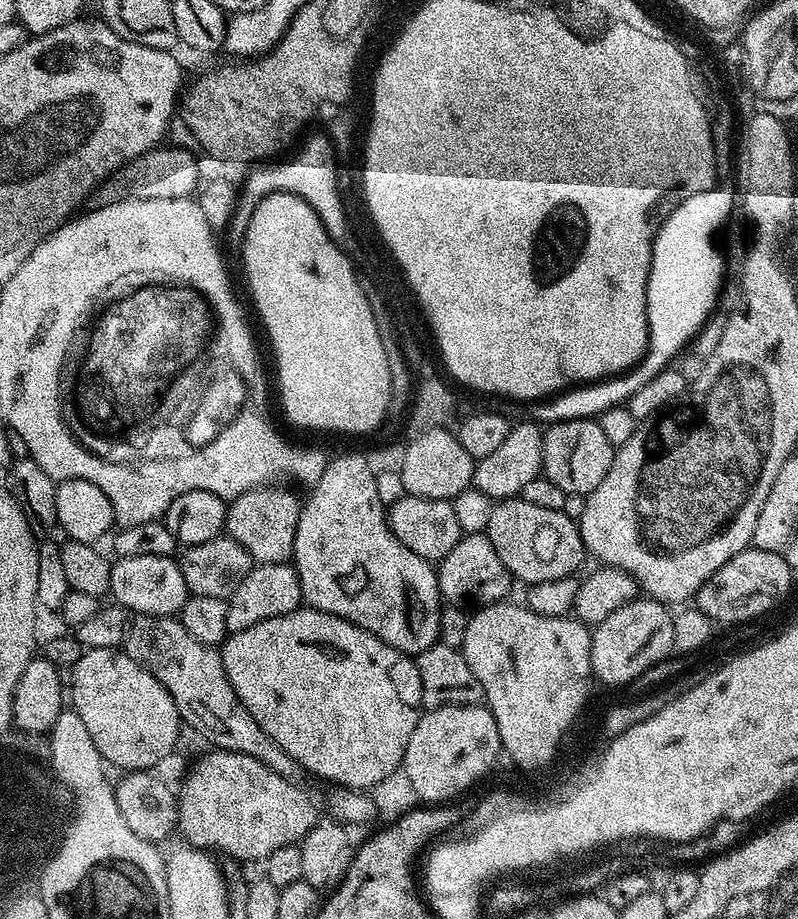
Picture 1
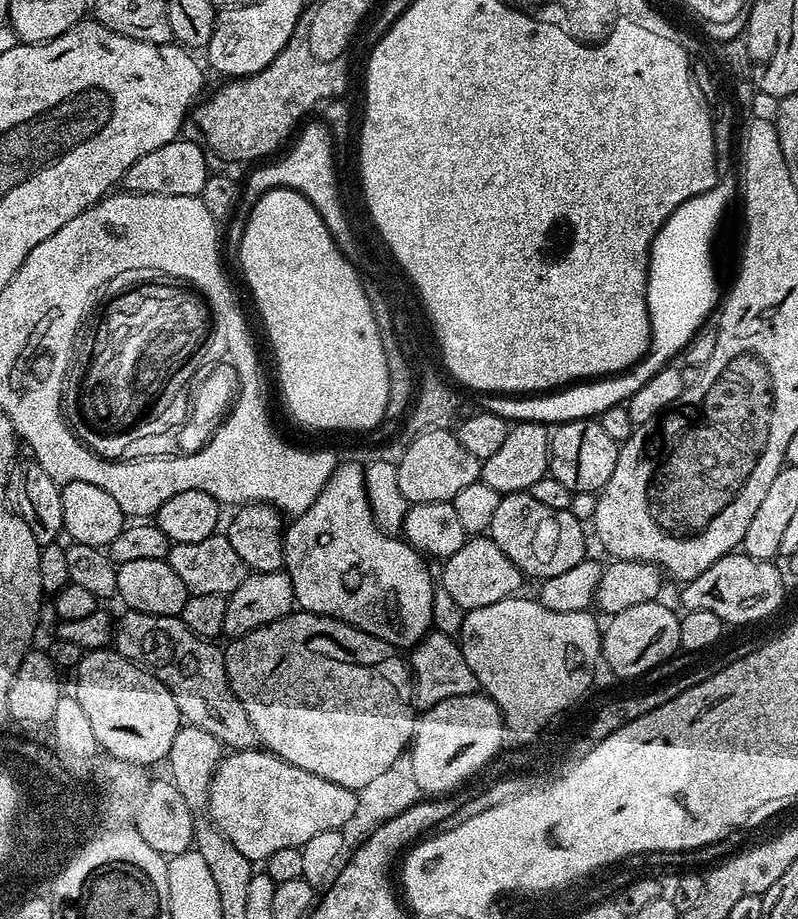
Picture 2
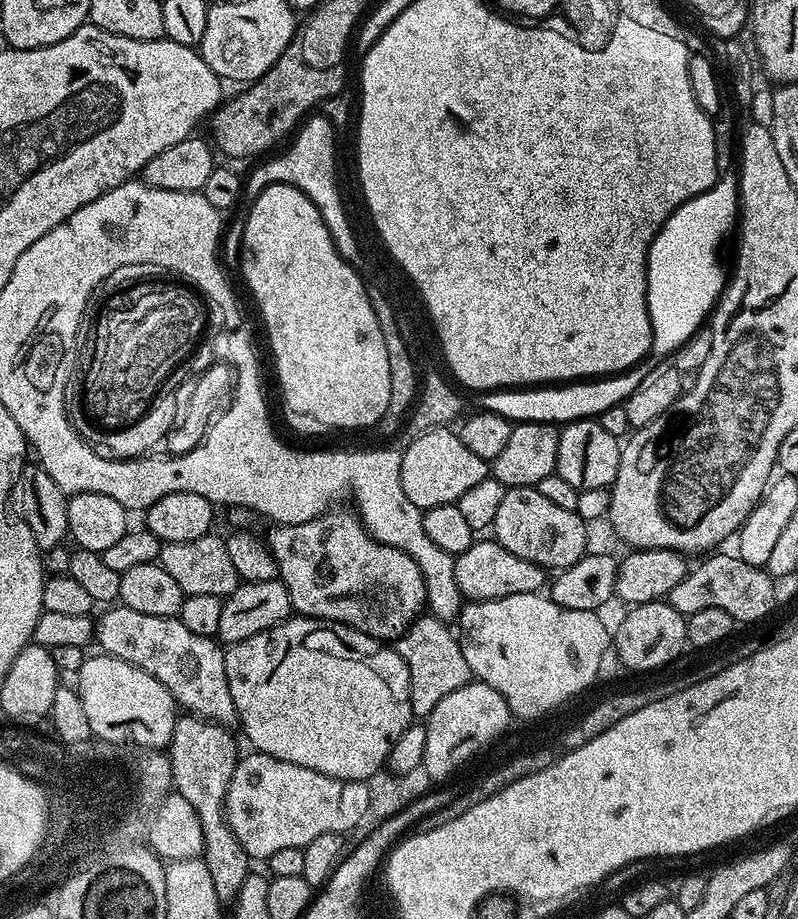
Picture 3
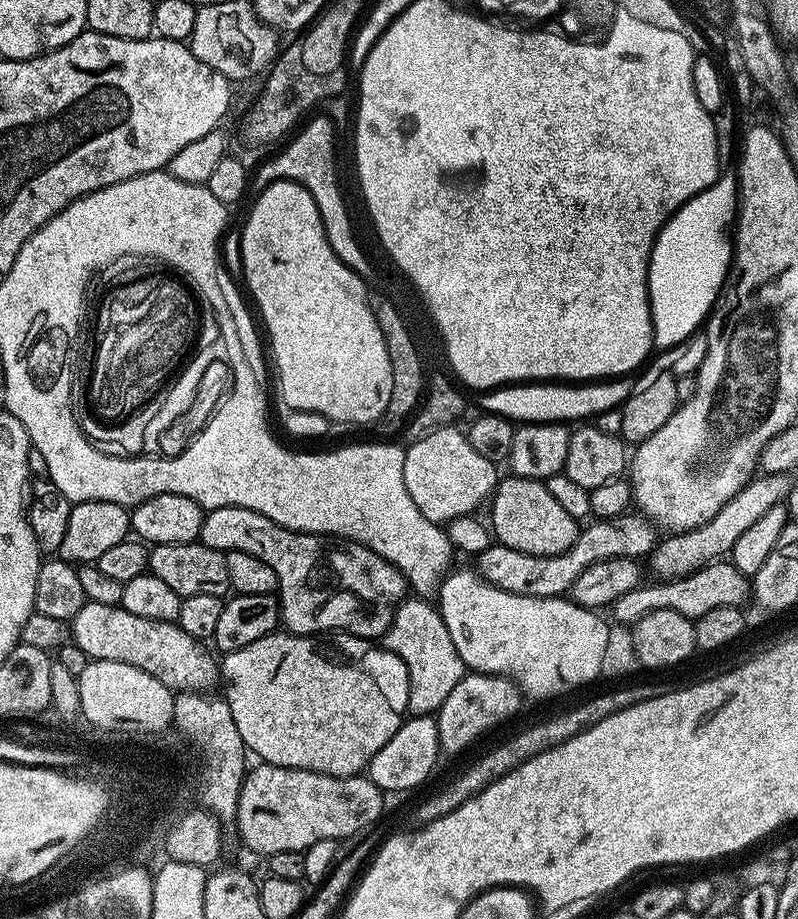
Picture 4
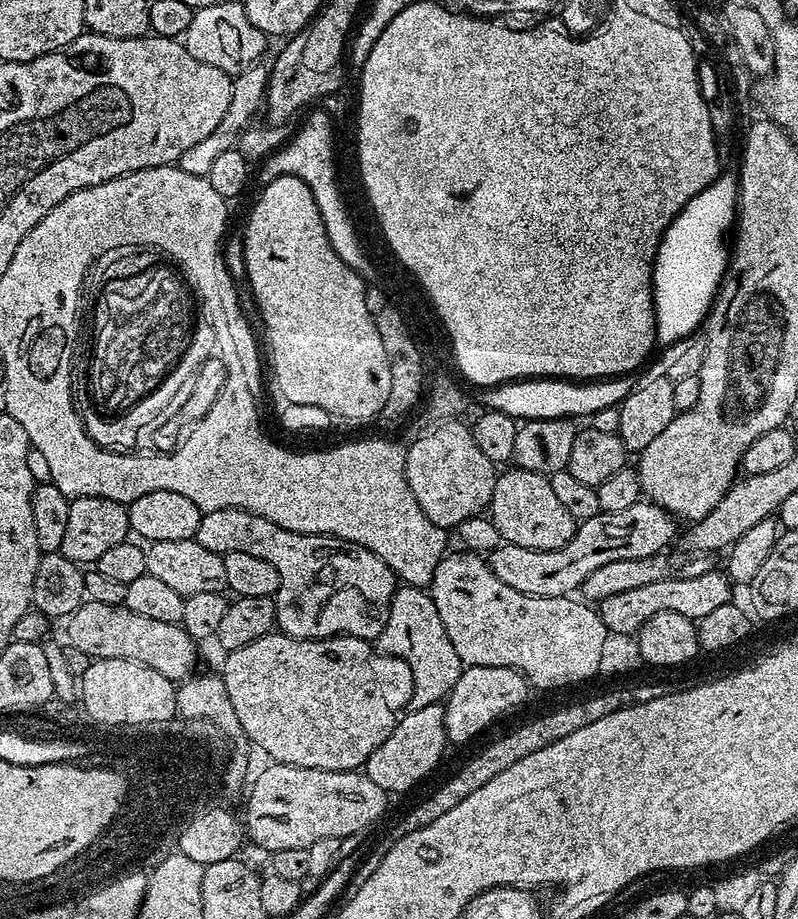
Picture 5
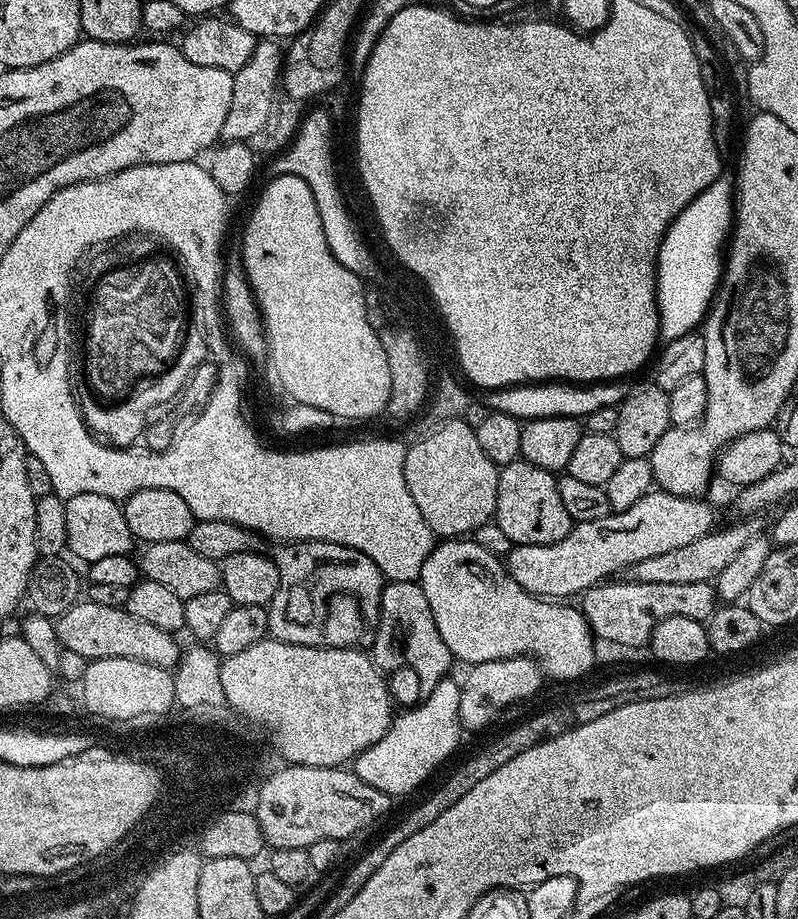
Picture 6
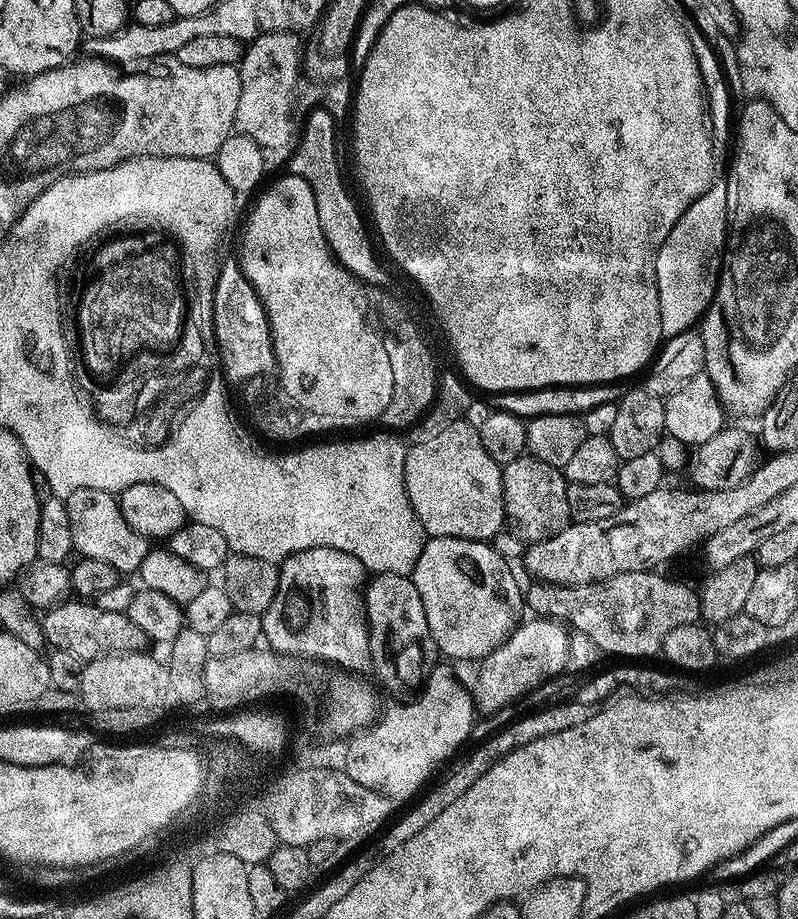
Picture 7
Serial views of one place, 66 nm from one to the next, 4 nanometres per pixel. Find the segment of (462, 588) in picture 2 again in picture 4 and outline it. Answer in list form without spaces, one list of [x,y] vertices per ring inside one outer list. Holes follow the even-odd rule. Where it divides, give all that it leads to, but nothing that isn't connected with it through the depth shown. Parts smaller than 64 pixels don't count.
[[[620,518],[615,522],[596,520],[589,528],[579,529],[576,545],[557,556],[535,556],[510,550],[506,545],[492,542],[484,552],[475,557],[474,572],[485,584],[491,584],[500,592],[519,596],[563,597],[571,589],[574,578],[598,560],[609,560],[619,556],[647,557],[654,547],[653,529],[643,519]]]

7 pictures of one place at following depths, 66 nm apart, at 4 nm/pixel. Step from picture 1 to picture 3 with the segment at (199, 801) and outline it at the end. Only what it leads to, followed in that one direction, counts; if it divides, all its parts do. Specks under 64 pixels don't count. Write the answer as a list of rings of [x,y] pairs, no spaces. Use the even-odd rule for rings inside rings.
[[[249,751],[249,756],[237,759],[236,769],[228,783],[224,799],[224,816],[228,819],[234,838],[242,842],[242,850],[250,858],[256,856],[260,862],[267,861],[270,854],[287,848],[305,848],[314,838],[322,834],[339,832],[347,834],[359,829],[365,821],[371,794],[367,783],[359,780],[339,780],[321,772],[298,766],[294,762],[282,762],[264,752]]]

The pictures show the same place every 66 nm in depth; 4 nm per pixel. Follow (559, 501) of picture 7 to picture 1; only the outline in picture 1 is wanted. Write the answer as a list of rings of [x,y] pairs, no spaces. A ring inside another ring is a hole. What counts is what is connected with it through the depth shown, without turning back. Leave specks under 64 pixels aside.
[[[513,498],[493,503],[487,536],[502,558],[502,566],[513,581],[527,586],[538,582],[554,582],[554,578],[576,576],[586,549],[580,537],[580,526],[563,511],[546,510],[533,506],[523,498]]]

